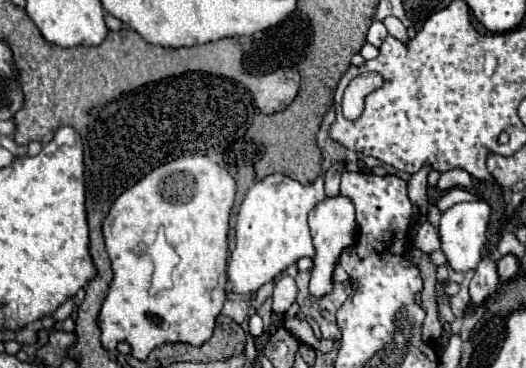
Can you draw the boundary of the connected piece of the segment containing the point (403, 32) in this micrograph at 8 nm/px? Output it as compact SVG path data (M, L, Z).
M385 17L383 25L387 27L389 35L393 35L393 37L397 37L401 41L407 41L407 29L405 29L405 25L397 17Z

